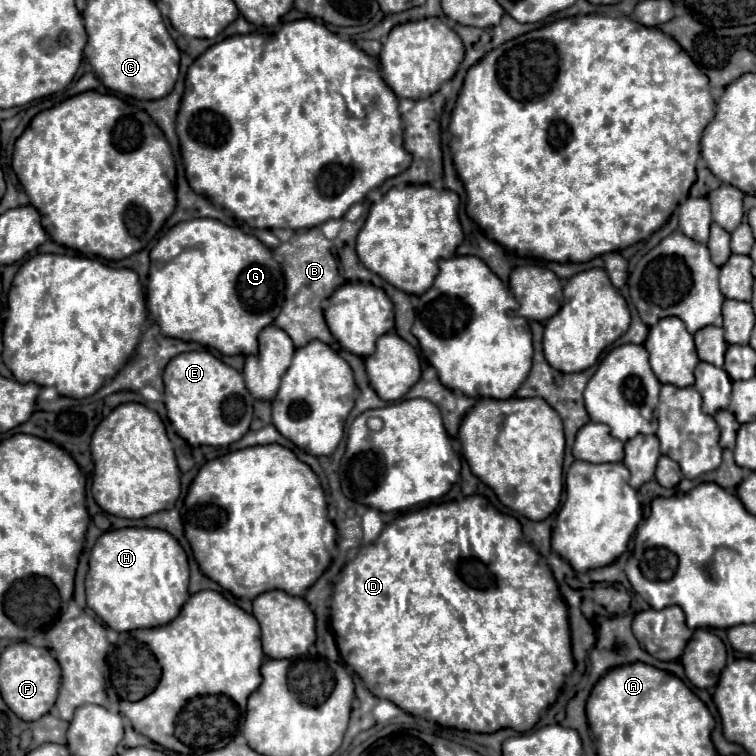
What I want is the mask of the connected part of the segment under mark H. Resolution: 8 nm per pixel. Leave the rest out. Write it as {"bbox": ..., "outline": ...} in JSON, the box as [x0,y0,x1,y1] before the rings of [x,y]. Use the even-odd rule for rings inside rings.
{"bbox":[86,528,188,632],"outline":[[[120,528],[120,530],[108,530],[104,532],[92,552],[90,552],[90,590],[86,582],[86,594],[90,592],[88,606],[100,616],[112,630],[126,632],[132,628],[150,628],[166,624],[168,620],[174,620],[186,602],[188,594],[188,558],[184,548],[178,544],[178,540],[160,528]]]}

